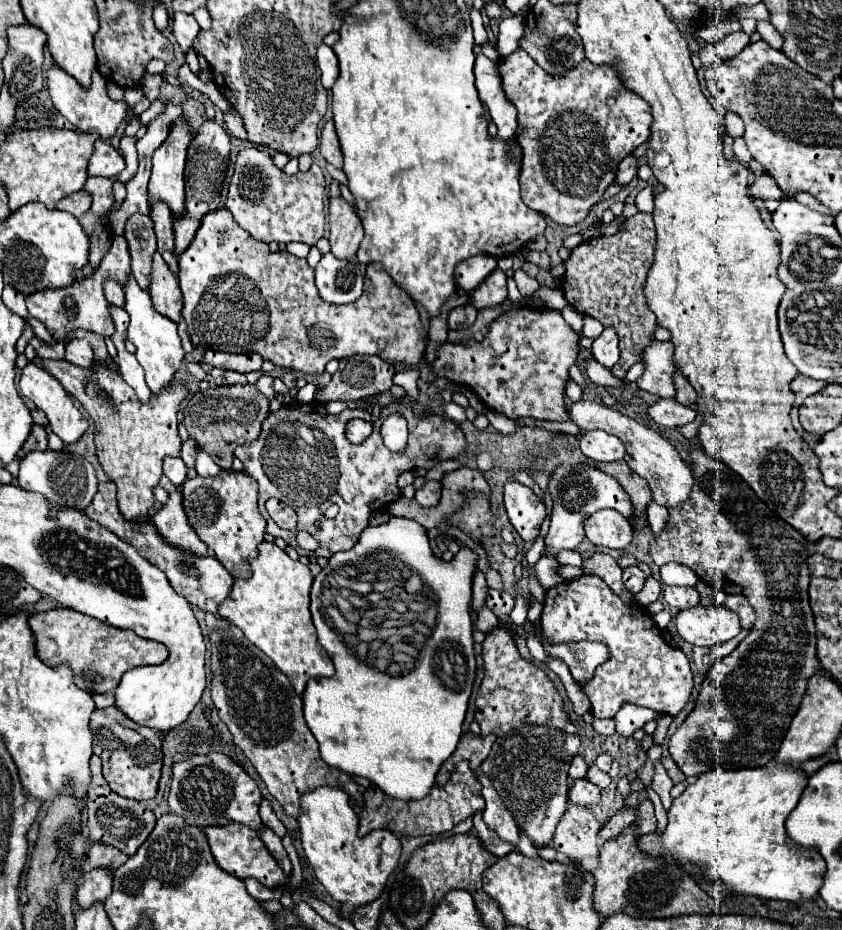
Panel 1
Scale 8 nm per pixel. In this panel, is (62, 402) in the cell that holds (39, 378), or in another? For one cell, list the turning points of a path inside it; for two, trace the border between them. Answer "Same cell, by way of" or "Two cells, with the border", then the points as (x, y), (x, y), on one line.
Same cell, by way of (55, 397)

